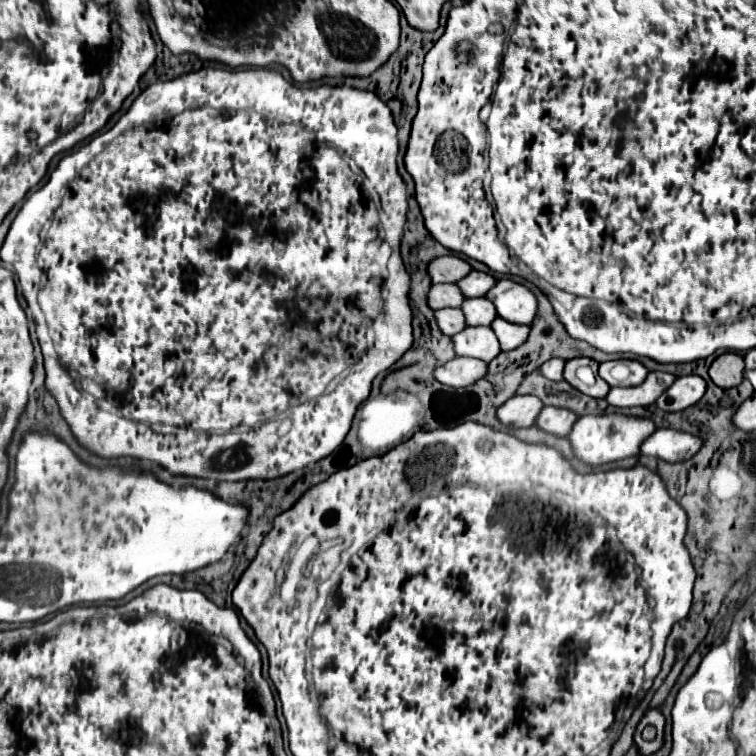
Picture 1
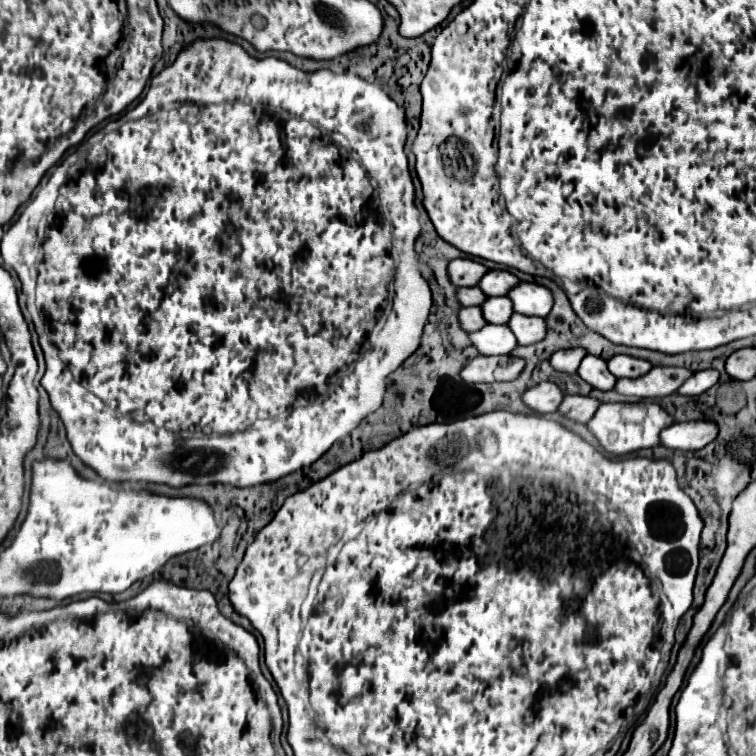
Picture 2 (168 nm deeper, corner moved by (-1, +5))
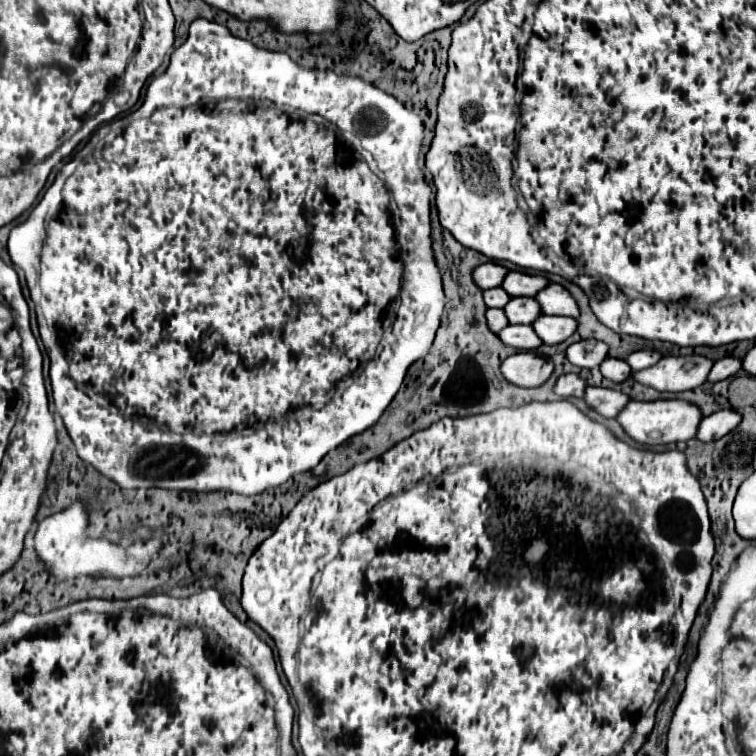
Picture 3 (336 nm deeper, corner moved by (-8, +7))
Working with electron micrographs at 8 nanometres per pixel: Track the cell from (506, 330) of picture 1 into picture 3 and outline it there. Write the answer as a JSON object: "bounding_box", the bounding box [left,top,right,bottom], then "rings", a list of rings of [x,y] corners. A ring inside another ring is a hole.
{"bounding_box":[533,316,577,344],"rings":[[[541,316],[537,318],[533,328],[545,344],[561,344],[575,334],[577,320],[565,316]]]}

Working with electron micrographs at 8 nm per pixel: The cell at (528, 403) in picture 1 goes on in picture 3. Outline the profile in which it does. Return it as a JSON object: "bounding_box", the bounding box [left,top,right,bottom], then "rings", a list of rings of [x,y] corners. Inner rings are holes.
{"bounding_box":[555,374,585,398],"rings":[[[563,374],[559,380],[557,380],[557,386],[555,386],[555,392],[561,396],[561,398],[569,398],[569,396],[577,396],[577,398],[583,398],[585,396],[585,380],[579,376],[579,374]]]}

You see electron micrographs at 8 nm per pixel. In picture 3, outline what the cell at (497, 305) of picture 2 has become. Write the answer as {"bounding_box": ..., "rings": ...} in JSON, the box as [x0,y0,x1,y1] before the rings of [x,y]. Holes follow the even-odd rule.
{"bounding_box":[505,298,541,324],"rings":[[[511,298],[505,314],[511,324],[531,324],[541,316],[541,306],[535,298]]]}

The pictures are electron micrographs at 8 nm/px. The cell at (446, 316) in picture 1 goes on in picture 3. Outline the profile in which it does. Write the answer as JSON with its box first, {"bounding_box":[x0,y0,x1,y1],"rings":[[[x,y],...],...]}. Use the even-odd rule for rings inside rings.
{"bounding_box":[487,308,509,332],"rings":[[[489,308],[487,310],[487,324],[489,324],[489,330],[491,332],[501,332],[505,326],[509,326],[509,320],[505,316],[503,310],[497,310],[497,308]]]}

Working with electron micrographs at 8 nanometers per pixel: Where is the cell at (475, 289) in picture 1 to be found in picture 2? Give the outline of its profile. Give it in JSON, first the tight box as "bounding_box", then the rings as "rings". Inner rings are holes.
{"bounding_box":[478,270,518,296],"rings":[[[488,270],[478,282],[478,288],[486,296],[504,296],[504,292],[512,288],[512,284],[518,284],[518,278],[508,270]]]}

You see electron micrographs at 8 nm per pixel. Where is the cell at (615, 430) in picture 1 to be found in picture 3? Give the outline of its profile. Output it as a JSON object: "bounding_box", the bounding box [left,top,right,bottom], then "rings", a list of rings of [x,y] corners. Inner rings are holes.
{"bounding_box":[617,400,701,444],"rings":[[[631,400],[625,410],[617,416],[623,430],[639,444],[671,444],[681,440],[691,440],[697,434],[701,410],[687,400],[655,400],[655,402],[637,402]]]}

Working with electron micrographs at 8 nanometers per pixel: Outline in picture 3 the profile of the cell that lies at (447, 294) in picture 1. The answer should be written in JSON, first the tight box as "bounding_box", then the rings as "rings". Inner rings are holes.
{"bounding_box":[483,288,511,308],"rings":[[[491,288],[491,290],[483,292],[483,298],[489,308],[503,308],[511,300],[511,296],[503,288]]]}

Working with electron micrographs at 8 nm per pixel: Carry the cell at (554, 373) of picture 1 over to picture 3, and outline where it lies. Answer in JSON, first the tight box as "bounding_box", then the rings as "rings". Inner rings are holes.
{"bounding_box":[567,340,609,368],"rings":[[[581,340],[567,348],[567,358],[579,368],[597,368],[609,354],[609,346],[599,340]]]}

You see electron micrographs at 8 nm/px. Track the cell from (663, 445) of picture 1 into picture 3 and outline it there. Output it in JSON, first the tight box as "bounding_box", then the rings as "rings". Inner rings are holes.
{"bounding_box":[697,410,741,442],"rings":[[[719,410],[711,416],[705,416],[699,424],[699,432],[697,438],[701,442],[711,442],[711,440],[719,440],[725,434],[729,434],[731,430],[735,430],[741,422],[741,414],[735,410]]]}

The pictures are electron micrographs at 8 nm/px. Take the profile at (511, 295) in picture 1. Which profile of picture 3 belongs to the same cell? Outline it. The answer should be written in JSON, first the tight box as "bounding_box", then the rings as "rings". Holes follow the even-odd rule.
{"bounding_box":[537,284,579,318],"rings":[[[549,284],[545,290],[541,290],[537,296],[537,302],[541,304],[543,314],[555,314],[555,316],[571,316],[579,318],[579,306],[575,298],[569,294],[567,288],[561,284]]]}

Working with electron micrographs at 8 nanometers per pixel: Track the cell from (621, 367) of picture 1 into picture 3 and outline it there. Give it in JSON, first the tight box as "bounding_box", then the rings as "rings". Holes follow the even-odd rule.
{"bounding_box":[627,350,661,372],"rings":[[[639,350],[635,354],[631,354],[631,358],[627,358],[627,364],[631,366],[633,372],[637,370],[643,370],[643,368],[649,368],[653,364],[657,364],[661,360],[661,352],[657,350]]]}

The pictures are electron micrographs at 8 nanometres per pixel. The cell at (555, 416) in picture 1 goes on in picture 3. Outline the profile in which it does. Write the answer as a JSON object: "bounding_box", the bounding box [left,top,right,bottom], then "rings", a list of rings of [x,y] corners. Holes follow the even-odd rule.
{"bounding_box":[585,386,631,418],"rings":[[[589,386],[585,390],[585,402],[599,412],[605,418],[617,418],[617,414],[625,408],[625,404],[631,398],[623,392],[611,390],[611,388],[601,388],[601,386]]]}

